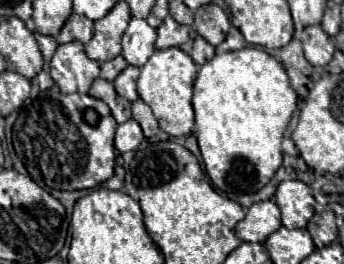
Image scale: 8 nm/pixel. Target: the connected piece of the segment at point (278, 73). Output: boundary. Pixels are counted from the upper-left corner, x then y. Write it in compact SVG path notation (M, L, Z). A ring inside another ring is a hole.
M241 48L235 52L217 54L199 68L193 84L195 136L201 148L205 170L215 188L227 194L249 194L261 190L277 172L283 160L283 132L297 108L297 94L289 84L285 68L261 48Z

